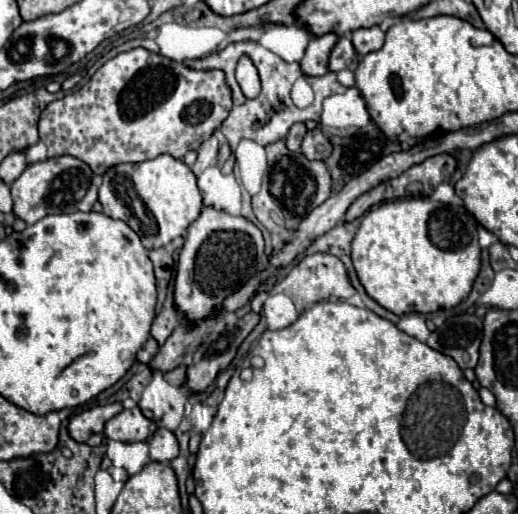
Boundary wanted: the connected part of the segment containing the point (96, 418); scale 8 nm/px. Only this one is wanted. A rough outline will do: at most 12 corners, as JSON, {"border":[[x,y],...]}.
{"border":[[120,403],[92,407],[70,419],[68,433],[86,443],[102,433],[106,421],[120,411]]}

